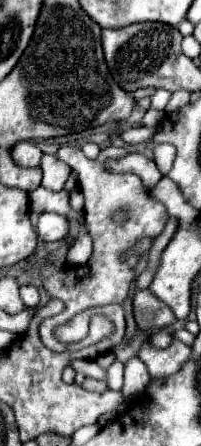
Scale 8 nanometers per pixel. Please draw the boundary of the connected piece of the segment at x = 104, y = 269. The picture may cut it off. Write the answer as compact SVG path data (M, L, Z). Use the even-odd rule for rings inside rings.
M73 146L59 148L59 160L69 164L79 174L79 188L85 196L85 212L87 212L89 234L93 238L93 254L91 254L89 262L83 266L67 264L61 268L55 268L55 266L41 267L40 279L44 289L51 294L51 298L61 298L67 304L65 312L46 319L40 327L41 340L52 351L75 352L97 343L74 342L65 344L56 341L53 330L57 326L69 322L73 316L77 316L79 312L83 312L87 308L103 306L103 304L121 304L127 298L129 284L133 280L133 270L129 268L121 255L132 249L133 244L139 238L157 238L167 224L169 214L167 214L165 206L149 198L149 192L145 192L141 178L137 174L129 174L129 172L115 174L115 172L105 168L103 162L119 160L127 154L129 154L129 150L111 146L111 148L101 150L97 160L89 160L89 158L85 158L85 154L79 148L73 148ZM119 208L127 208L133 212L135 218L143 218L143 220L127 220L125 224L117 226L111 222L111 214L117 212Z

